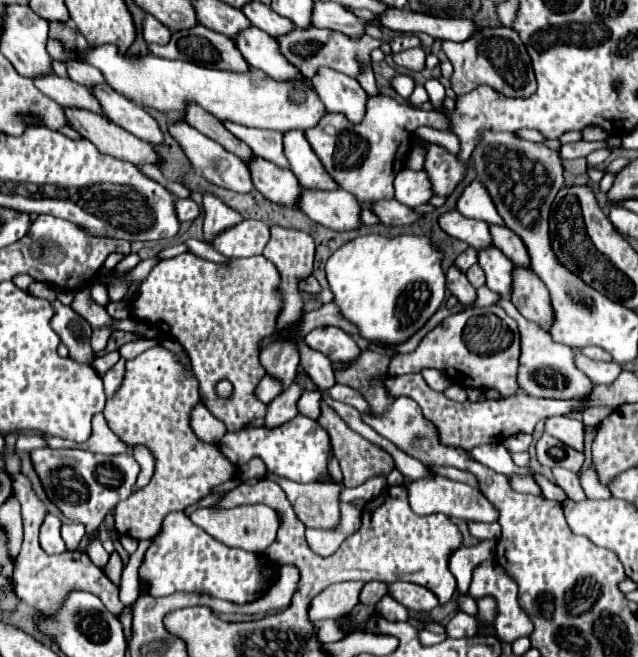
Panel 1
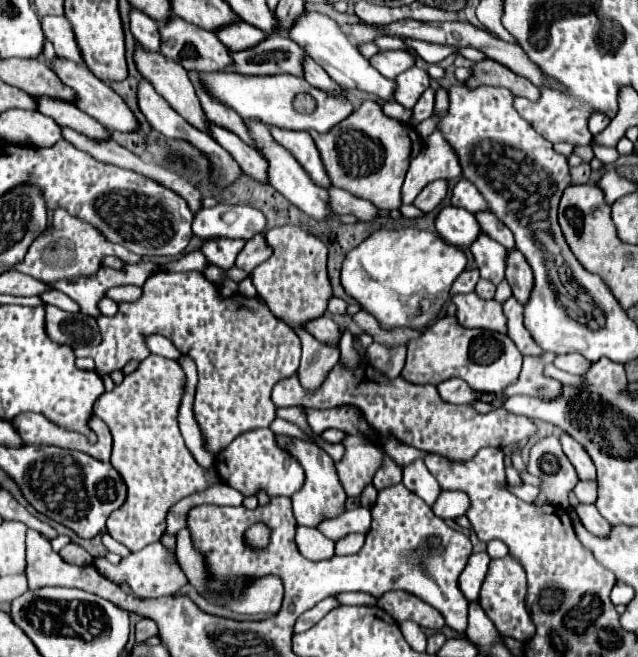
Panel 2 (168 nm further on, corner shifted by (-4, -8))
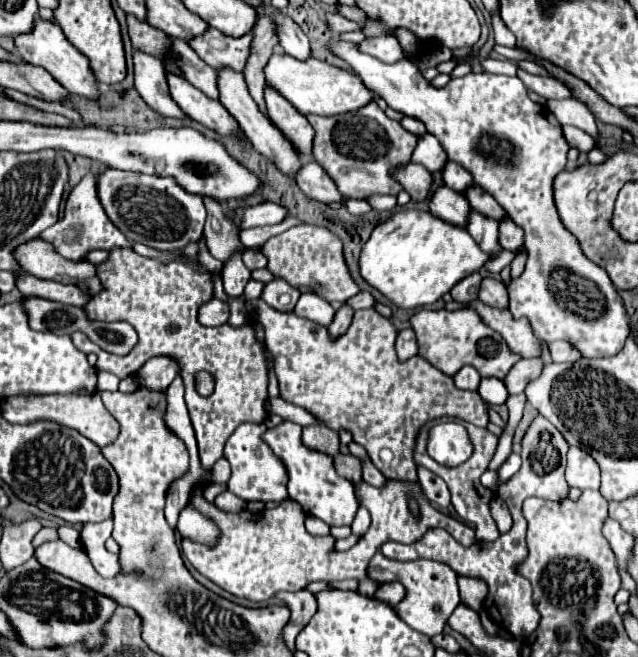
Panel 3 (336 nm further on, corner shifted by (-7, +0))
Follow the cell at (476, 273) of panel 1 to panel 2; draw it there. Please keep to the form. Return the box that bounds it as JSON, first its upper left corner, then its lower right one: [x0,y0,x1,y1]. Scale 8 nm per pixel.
[475,279,495,299]

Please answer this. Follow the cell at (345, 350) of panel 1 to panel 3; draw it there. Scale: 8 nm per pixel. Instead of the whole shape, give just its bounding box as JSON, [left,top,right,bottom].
[294,293,334,327]

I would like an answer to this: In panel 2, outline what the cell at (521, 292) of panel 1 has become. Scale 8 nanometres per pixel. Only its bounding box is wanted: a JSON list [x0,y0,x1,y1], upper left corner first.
[505,251,533,303]

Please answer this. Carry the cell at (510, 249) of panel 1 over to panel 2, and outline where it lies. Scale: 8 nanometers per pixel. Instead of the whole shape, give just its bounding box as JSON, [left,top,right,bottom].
[475,211,515,251]

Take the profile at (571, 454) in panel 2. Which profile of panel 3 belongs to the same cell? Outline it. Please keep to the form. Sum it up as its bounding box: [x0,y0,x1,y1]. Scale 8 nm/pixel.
[566,447,600,489]

